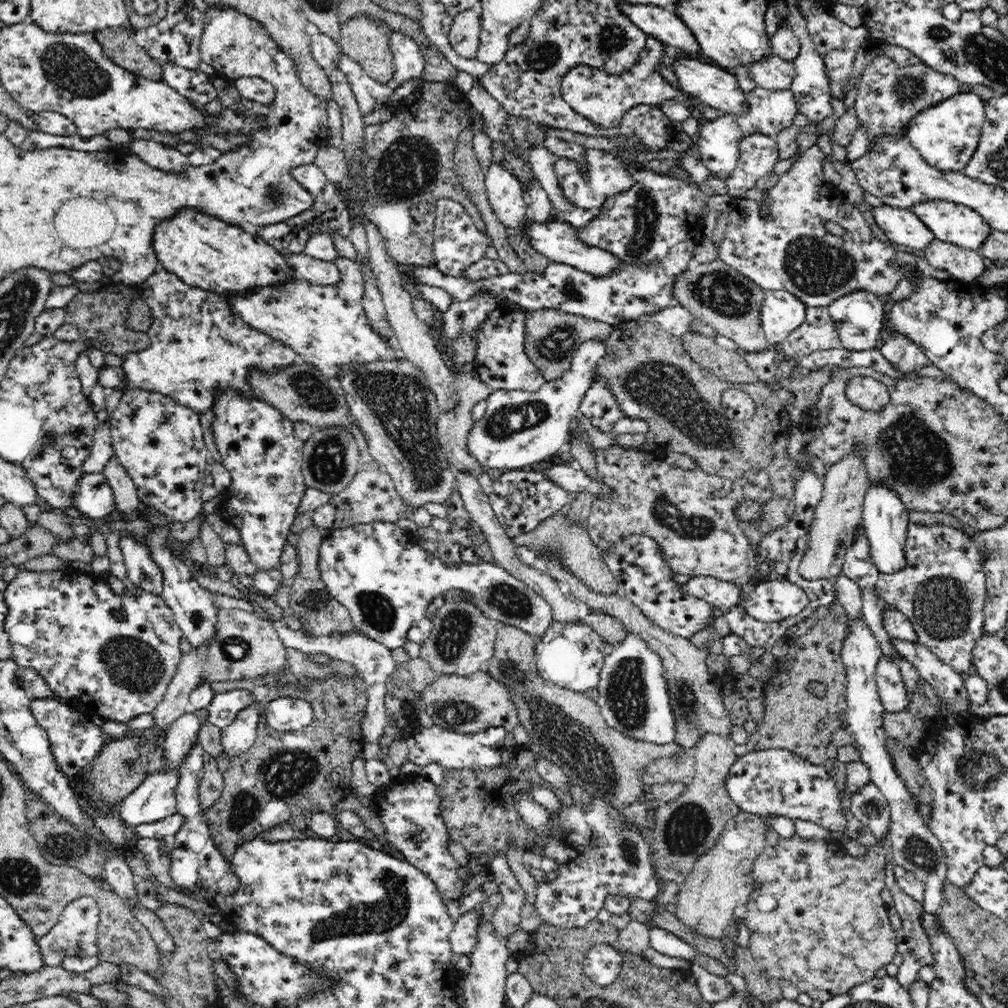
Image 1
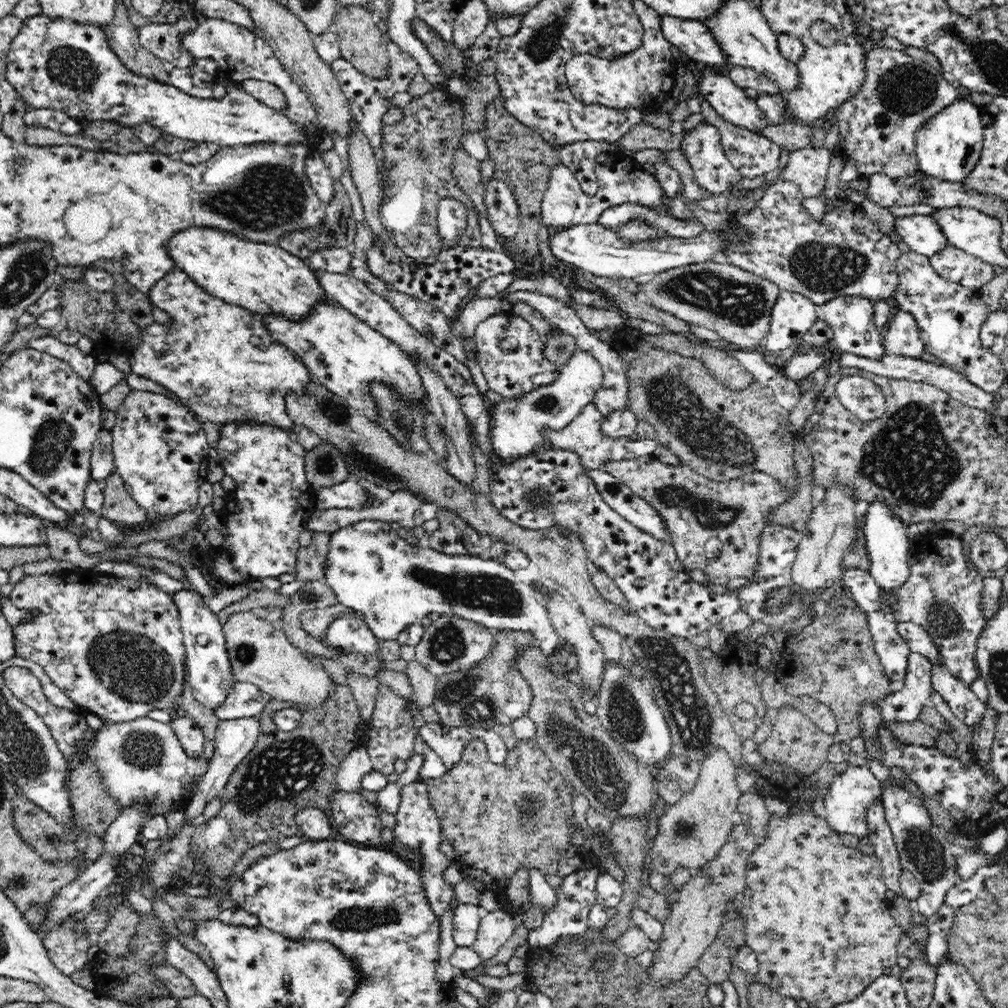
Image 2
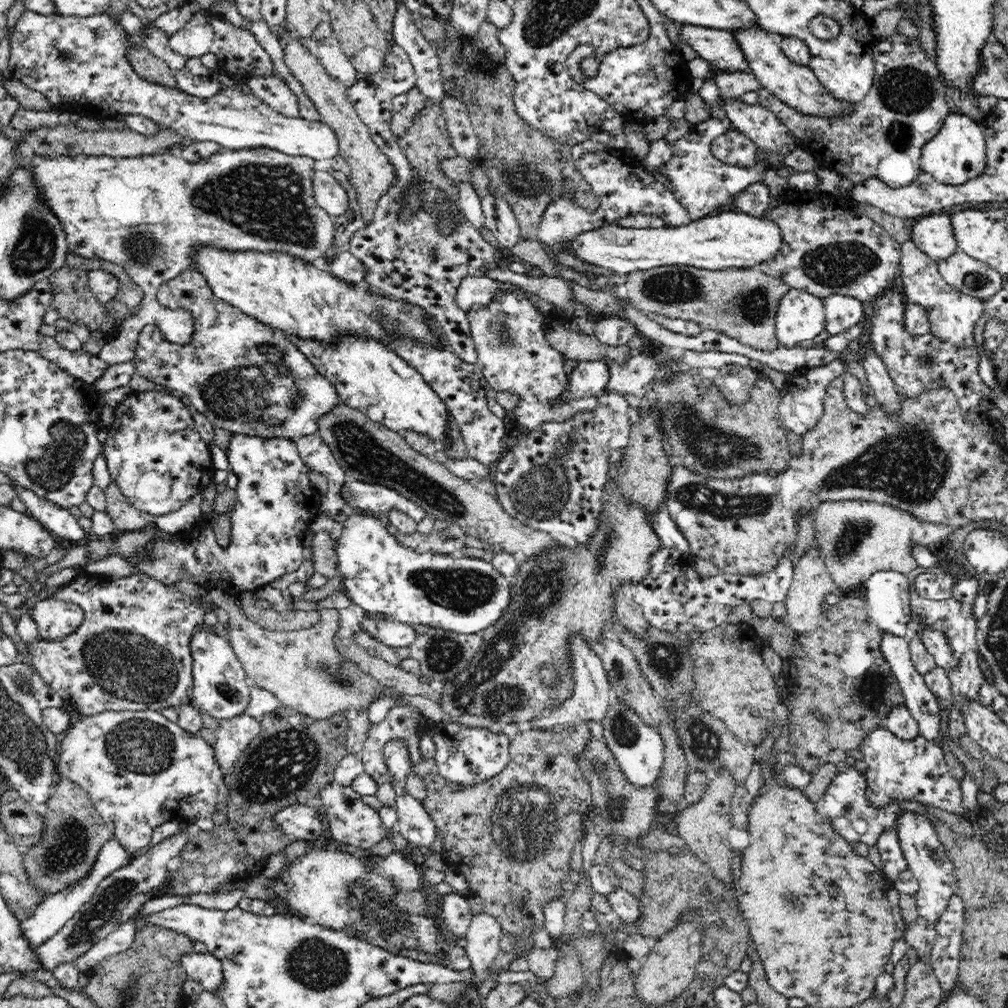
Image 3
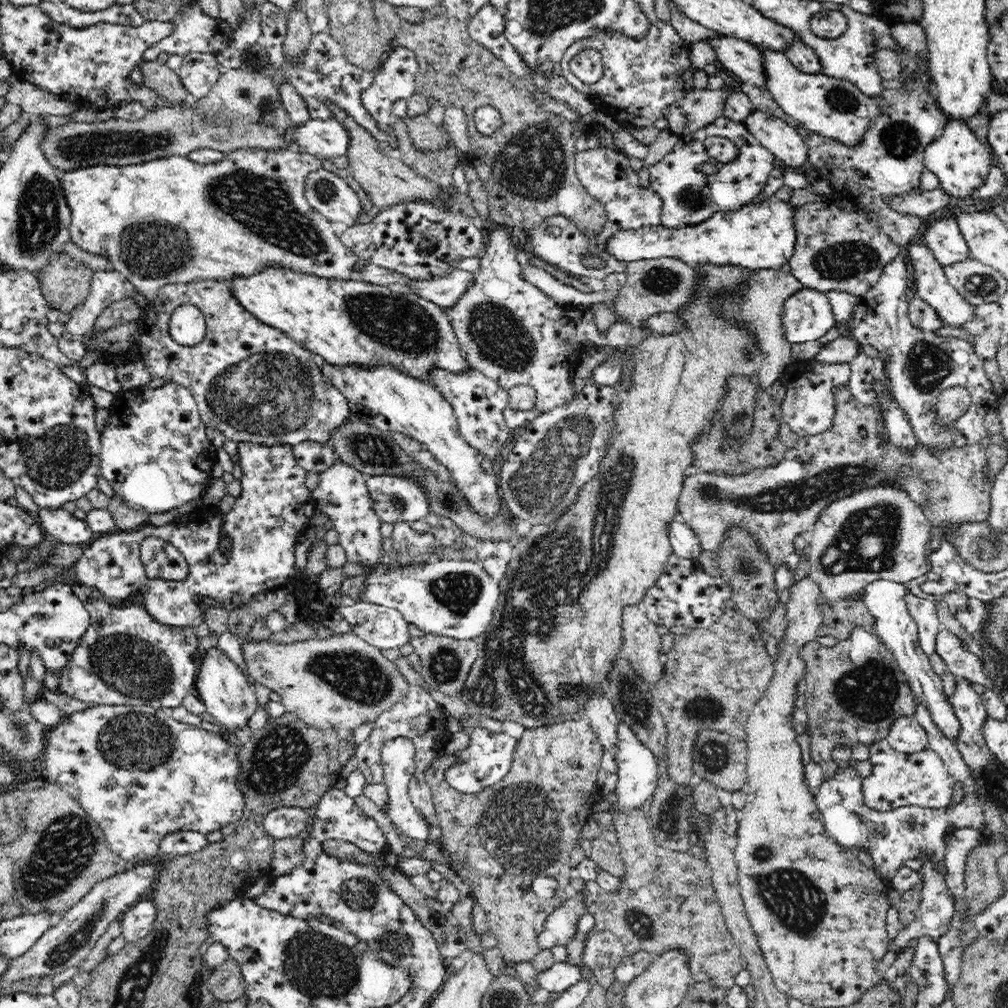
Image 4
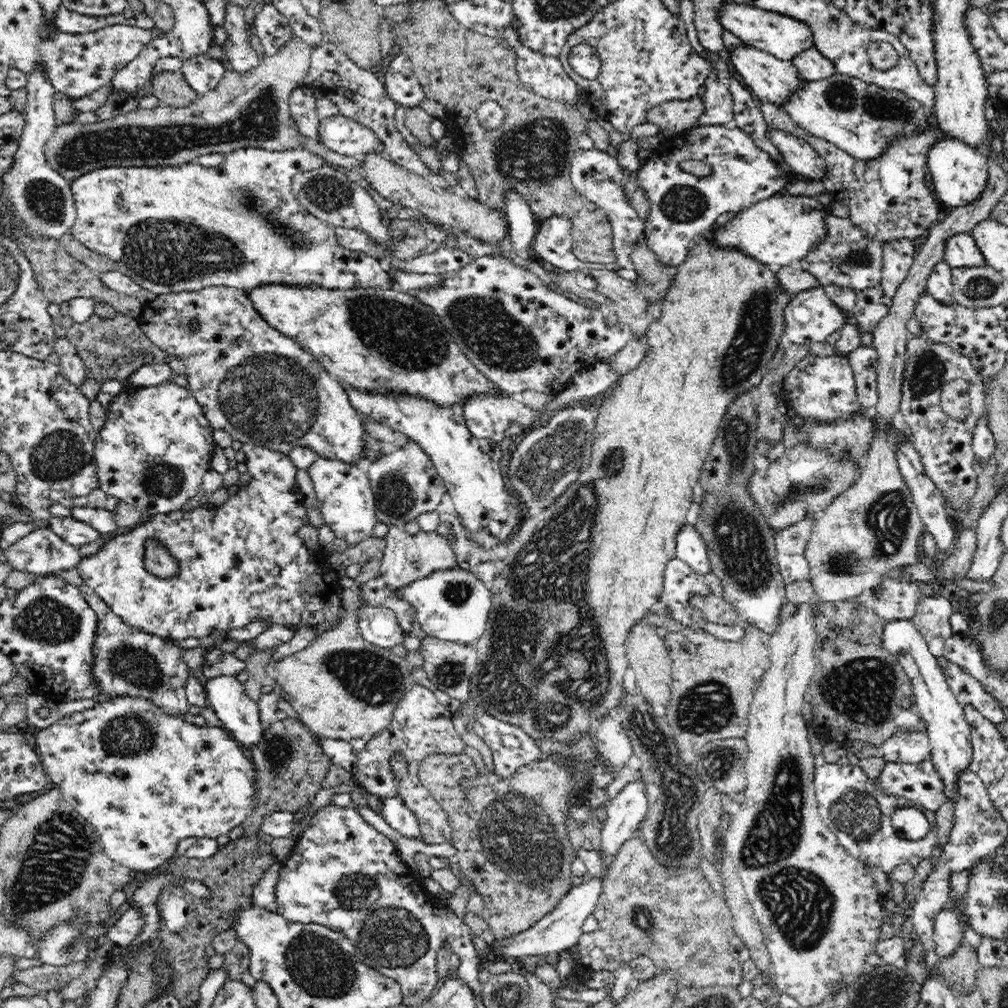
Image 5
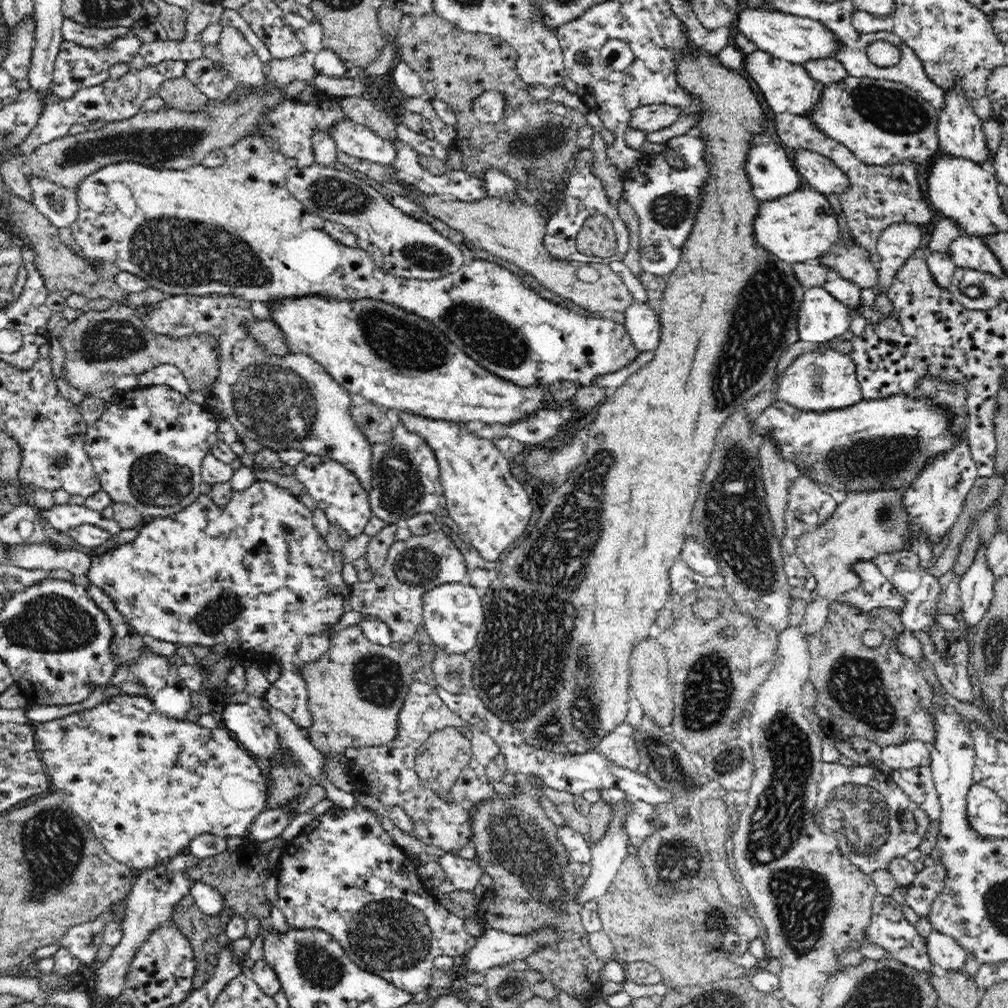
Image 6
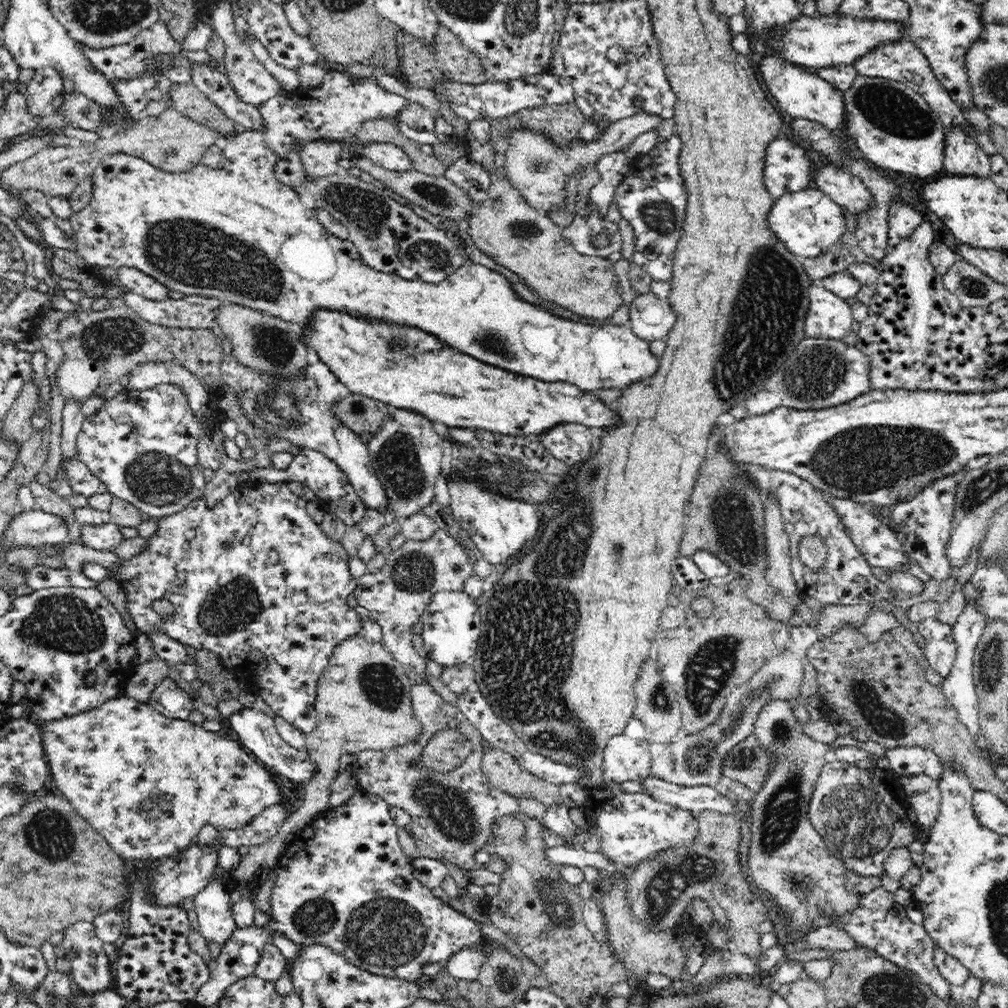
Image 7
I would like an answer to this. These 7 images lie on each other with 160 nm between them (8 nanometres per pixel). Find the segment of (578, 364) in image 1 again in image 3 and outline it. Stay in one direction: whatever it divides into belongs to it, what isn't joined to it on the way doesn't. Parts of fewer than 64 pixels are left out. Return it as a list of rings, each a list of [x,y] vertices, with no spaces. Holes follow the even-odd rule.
[[[579,361],[579,365],[569,376],[573,394],[583,398],[584,393],[594,397],[594,394],[604,390],[609,385],[613,371],[606,361]]]

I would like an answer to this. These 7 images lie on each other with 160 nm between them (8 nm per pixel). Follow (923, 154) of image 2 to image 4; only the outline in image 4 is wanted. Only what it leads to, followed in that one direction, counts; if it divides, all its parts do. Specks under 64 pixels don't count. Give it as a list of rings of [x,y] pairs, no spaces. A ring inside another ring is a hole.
[[[948,121],[942,136],[929,144],[924,151],[924,164],[939,180],[939,188],[954,201],[972,201],[973,194],[986,182],[993,169],[991,155],[965,123]]]

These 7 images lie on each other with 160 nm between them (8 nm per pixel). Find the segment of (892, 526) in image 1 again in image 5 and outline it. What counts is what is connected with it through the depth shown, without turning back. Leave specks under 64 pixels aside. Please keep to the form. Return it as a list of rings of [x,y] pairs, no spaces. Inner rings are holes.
[[[910,620],[886,622],[883,630],[883,641],[888,652],[896,656],[910,681],[914,684],[914,697],[918,704],[920,724],[926,724],[930,744],[929,760],[942,781],[942,794],[946,801],[956,802],[959,793],[962,773],[970,771],[974,762],[974,748],[971,742],[971,729],[954,694],[947,686],[942,668],[936,662],[936,656],[929,651],[926,640]]]

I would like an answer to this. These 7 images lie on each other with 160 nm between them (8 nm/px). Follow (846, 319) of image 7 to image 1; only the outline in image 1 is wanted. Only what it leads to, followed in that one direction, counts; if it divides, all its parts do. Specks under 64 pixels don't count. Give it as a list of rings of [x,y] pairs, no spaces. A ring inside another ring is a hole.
[[[785,290],[767,291],[762,308],[763,331],[771,351],[802,326],[808,314],[807,304]]]

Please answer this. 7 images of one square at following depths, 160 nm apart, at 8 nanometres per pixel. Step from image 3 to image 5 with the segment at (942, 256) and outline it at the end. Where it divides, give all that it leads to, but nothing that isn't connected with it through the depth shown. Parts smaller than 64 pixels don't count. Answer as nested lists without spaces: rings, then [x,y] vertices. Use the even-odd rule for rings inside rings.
[[[970,233],[950,238],[943,260],[950,264],[952,269],[988,266],[983,252]]]

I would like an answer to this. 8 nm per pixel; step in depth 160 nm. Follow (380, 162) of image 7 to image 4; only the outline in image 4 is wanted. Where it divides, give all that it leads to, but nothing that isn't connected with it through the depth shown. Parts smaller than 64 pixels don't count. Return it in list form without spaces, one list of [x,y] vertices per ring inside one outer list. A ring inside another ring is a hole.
[[[334,116],[326,120],[310,119],[303,127],[296,127],[295,130],[301,150],[316,154],[322,160],[326,156],[348,154],[353,140],[349,127]]]

